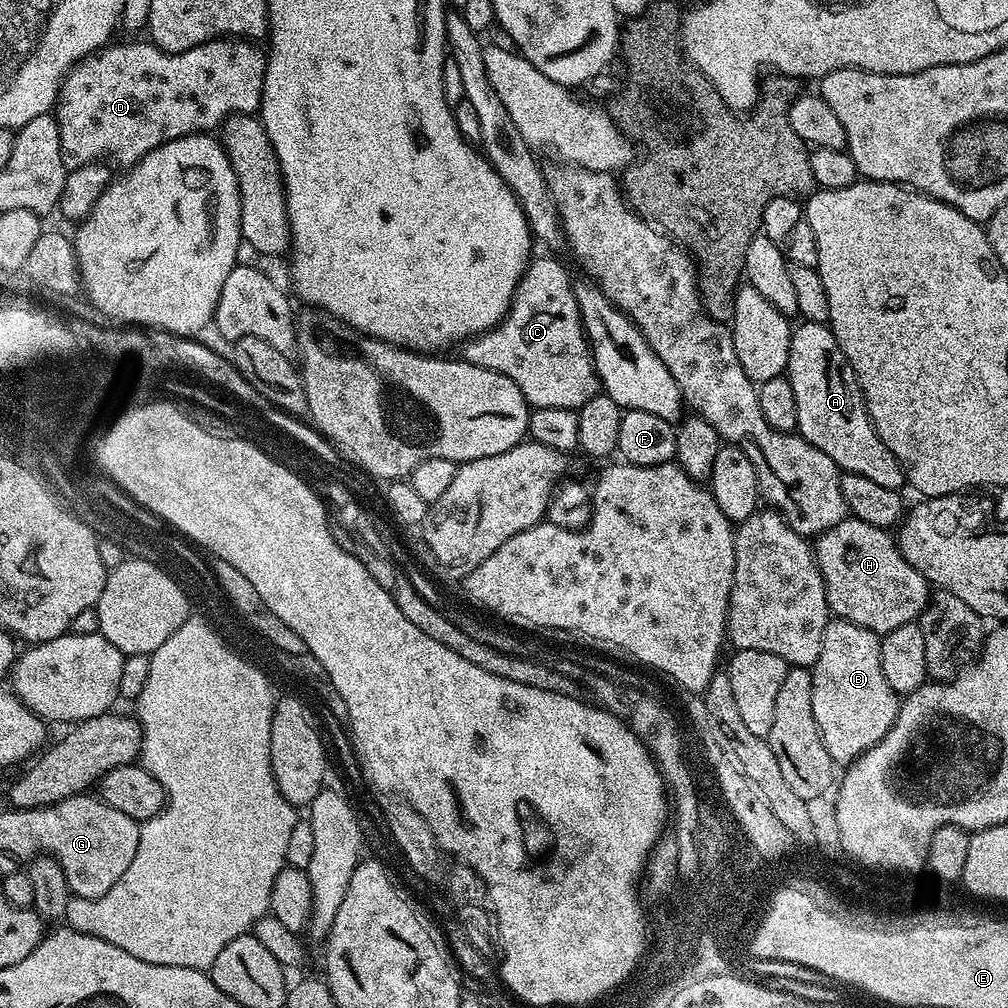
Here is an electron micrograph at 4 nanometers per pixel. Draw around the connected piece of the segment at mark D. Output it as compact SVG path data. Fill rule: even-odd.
M151 42L116 43L109 43L99 52L84 56L72 66L60 83L54 115L62 142L62 162L69 172L103 161L103 156L121 160L124 166L131 166L155 149L152 145L152 120L156 120L156 116L152 116L152 112L156 112L156 108L152 108L152 84L156 84L156 45Z

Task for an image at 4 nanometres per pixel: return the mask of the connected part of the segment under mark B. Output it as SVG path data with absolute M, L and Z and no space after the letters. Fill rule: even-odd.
M829 619L826 638L822 642L822 654L810 671L814 682L814 722L818 722L822 742L826 742L826 750L833 764L847 766L857 760L863 752L879 743L894 726L894 720L902 703L901 697L897 696L894 690L890 690L886 674L882 674L880 636L849 620Z

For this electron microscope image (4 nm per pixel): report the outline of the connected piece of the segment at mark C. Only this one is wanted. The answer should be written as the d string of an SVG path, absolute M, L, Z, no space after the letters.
M533 259L529 263L528 269L525 270L524 276L520 279L520 286L516 289L516 297L512 300L512 307L507 316L500 321L499 325L492 329L491 332L485 332L482 336L484 344L480 342L468 342L463 345L462 356L470 364L476 364L480 368L489 368L495 372L500 372L506 378L510 378L522 390L522 394L528 400L532 408L545 408L546 406L562 406L563 408L574 408L579 410L590 398L594 398L600 391L600 378L596 374L596 368L592 365L592 350L588 347L588 337L584 334L584 326L580 322L580 307L576 301L574 291L574 280L568 277L568 272L556 260L539 260Z

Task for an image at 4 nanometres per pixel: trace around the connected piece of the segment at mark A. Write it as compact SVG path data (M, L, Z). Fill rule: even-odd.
M804 320L800 322L800 325L797 323L793 327L786 375L790 386L794 386L794 398L798 401L796 432L803 440L810 442L810 446L818 446L818 450L822 450L822 454L826 454L826 458L830 458L836 463L841 473L862 474L862 478L870 478L873 482L878 482L878 486L887 488L900 490L905 487L904 467L894 458L894 454L890 454L890 450L884 445L882 438L878 438L872 420L868 417L868 411L864 405L864 395L860 384L856 381L852 363L838 346L838 342L827 324Z

